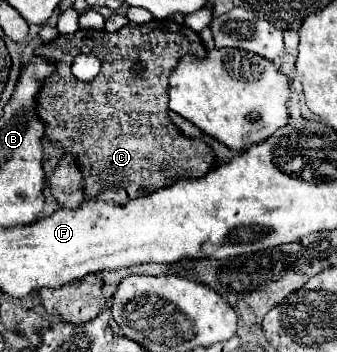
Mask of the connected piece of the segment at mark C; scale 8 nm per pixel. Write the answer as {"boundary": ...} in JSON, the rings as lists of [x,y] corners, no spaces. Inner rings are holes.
{"boundary":[[[153,20],[153,22],[141,24],[141,26],[127,24],[127,26],[123,26],[121,30],[113,32],[113,34],[111,34],[111,32],[105,32],[105,30],[101,30],[101,32],[95,32],[95,30],[77,30],[77,32],[73,32],[73,34],[69,34],[69,36],[57,36],[53,42],[47,42],[47,44],[41,44],[41,46],[35,48],[33,56],[43,56],[45,60],[49,60],[51,64],[57,66],[57,70],[55,70],[51,76],[47,76],[47,78],[43,80],[43,86],[41,86],[39,92],[37,92],[37,98],[35,98],[35,102],[37,102],[37,116],[39,116],[39,120],[41,120],[43,126],[45,126],[45,136],[49,138],[49,142],[55,144],[55,146],[61,150],[61,154],[71,154],[71,156],[75,158],[75,162],[77,162],[77,166],[79,166],[79,170],[81,170],[81,174],[83,174],[85,200],[103,200],[103,202],[113,202],[113,204],[121,204],[121,206],[123,206],[123,204],[127,204],[127,202],[133,200],[133,198],[141,198],[141,196],[145,196],[145,194],[149,194],[149,192],[157,192],[157,190],[161,190],[161,188],[165,188],[165,186],[171,186],[173,182],[179,182],[179,180],[201,178],[201,176],[205,176],[205,174],[211,170],[211,166],[213,166],[213,162],[215,162],[215,156],[213,156],[211,146],[207,146],[207,144],[201,142],[201,140],[191,140],[191,138],[183,136],[183,134],[179,132],[179,128],[177,128],[173,122],[169,122],[167,112],[157,112],[157,110],[155,110],[155,80],[167,80],[169,74],[175,70],[175,66],[177,66],[177,62],[179,62],[179,58],[181,58],[183,54],[193,54],[193,56],[197,54],[199,58],[203,58],[203,56],[207,56],[207,50],[205,50],[205,46],[203,46],[199,34],[195,34],[193,30],[189,30],[189,28],[183,26],[183,24],[181,24],[181,32],[179,32],[179,24],[169,22],[169,20]],[[77,54],[93,54],[93,56],[99,58],[99,62],[101,62],[101,72],[99,72],[91,82],[81,82],[81,80],[77,80],[77,78],[71,74],[71,62],[73,62],[73,58],[75,58]],[[125,78],[131,78],[131,88],[129,88],[129,80],[127,80],[127,102],[125,102]]]}

